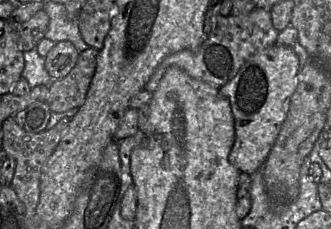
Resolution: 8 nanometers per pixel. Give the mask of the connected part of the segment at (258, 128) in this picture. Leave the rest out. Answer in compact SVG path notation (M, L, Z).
M275 44L249 58L237 75L220 88L221 95L230 101L235 120L235 142L229 161L241 173L252 175L267 160L288 116L300 70L294 48Z

